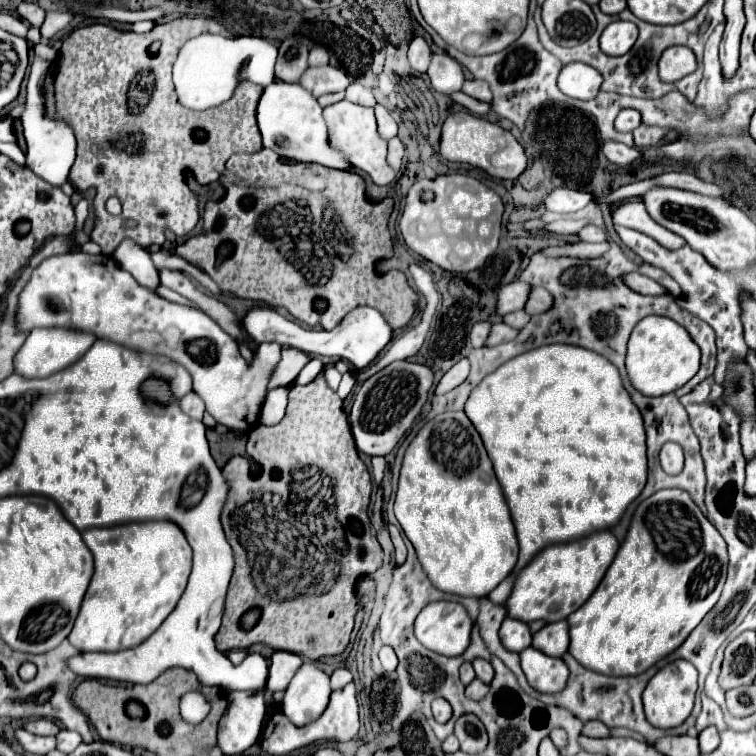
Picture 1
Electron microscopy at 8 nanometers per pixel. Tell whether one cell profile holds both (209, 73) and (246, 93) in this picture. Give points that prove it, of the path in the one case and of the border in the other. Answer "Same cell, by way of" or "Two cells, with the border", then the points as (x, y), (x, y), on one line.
Two cells, with the border (195, 111), (205, 111), (217, 106), (221, 107), (233, 97), (233, 94), (236, 94), (237, 88), (243, 82), (251, 81), (254, 85), (264, 87)

